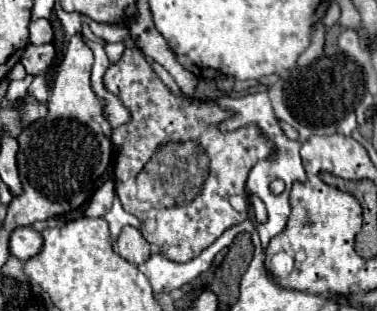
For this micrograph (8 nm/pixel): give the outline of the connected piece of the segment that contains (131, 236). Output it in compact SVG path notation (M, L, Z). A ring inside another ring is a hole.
M123 227L117 239L117 253L133 265L145 263L151 255L151 245L143 239L141 231L135 227Z

